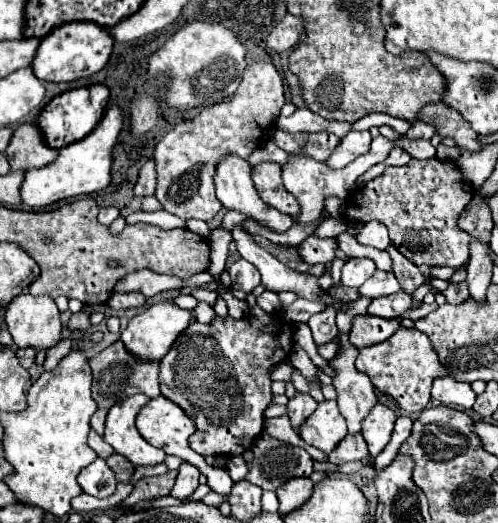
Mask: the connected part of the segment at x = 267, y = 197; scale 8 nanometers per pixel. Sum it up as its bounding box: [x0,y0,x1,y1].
[251,163,297,217]

